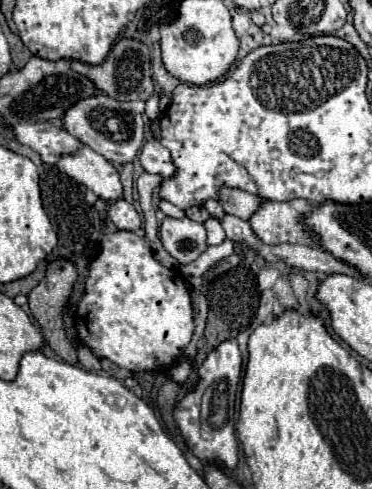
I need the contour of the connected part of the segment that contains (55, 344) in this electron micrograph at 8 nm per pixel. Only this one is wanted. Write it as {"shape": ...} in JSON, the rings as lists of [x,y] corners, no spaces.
{"shape":[[[55,259],[47,265],[47,273],[43,277],[43,281],[29,293],[29,309],[31,309],[31,315],[33,315],[33,321],[35,325],[41,329],[43,333],[43,339],[47,343],[47,347],[51,351],[55,351],[65,363],[71,363],[71,365],[77,365],[77,351],[73,349],[73,345],[69,343],[69,339],[65,337],[65,331],[63,331],[63,305],[67,303],[69,295],[71,295],[71,289],[77,281],[77,269],[75,269],[75,263],[69,261],[69,259]]]}

